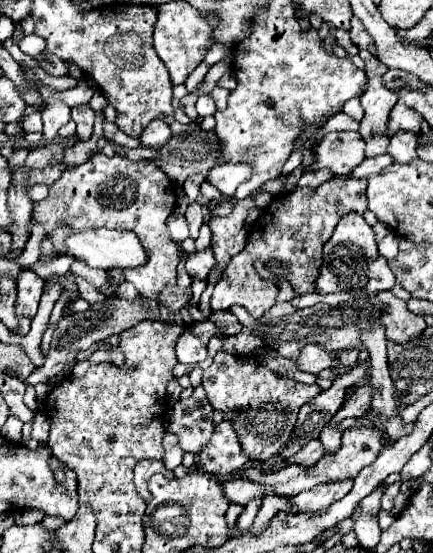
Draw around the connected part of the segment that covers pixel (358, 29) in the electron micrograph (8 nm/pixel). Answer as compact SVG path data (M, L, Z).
M355 17L351 19L351 29L349 29L349 35L351 35L351 41L359 47L359 49L365 49L369 53L373 53L373 41L371 37L365 33L361 21L357 21Z

